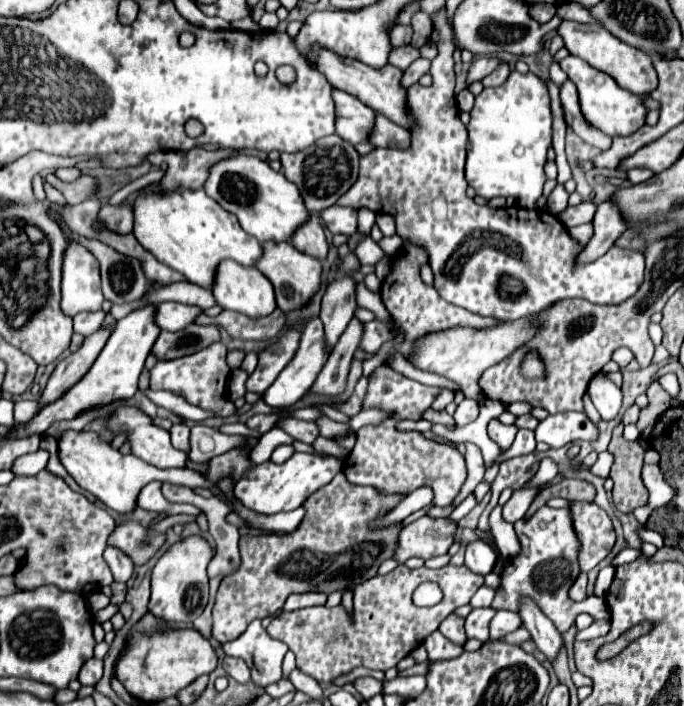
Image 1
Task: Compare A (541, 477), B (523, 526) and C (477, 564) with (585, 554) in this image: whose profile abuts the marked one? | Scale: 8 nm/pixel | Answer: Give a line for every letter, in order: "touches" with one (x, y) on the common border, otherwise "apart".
A: apart
B: touches (576, 538)
C: apart

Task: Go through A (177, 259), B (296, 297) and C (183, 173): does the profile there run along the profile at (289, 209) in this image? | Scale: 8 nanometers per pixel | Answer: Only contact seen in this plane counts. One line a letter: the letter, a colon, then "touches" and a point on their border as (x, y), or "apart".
A: touches (231, 213)
B: touches (275, 241)
C: touches (215, 163)

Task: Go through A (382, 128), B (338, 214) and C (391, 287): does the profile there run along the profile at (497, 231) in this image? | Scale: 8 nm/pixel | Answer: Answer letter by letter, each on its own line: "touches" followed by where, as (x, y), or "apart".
A: touches (398, 146)
B: touches (347, 206)
C: touches (451, 303)

